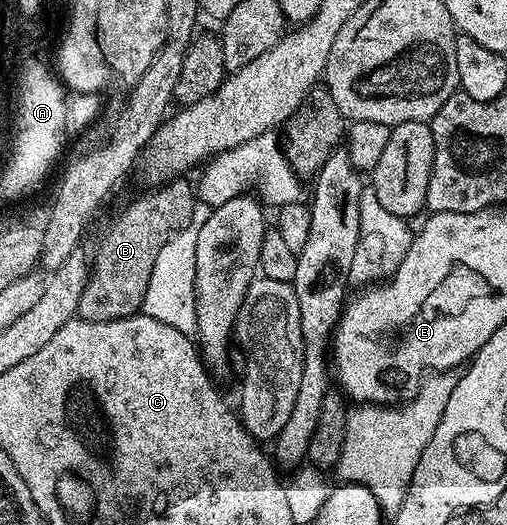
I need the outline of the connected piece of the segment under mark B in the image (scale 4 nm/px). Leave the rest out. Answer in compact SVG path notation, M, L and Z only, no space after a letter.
M170 178L151 192L130 200L114 216L114 221L102 232L94 260L89 261L84 292L80 294L77 319L88 322L112 322L135 315L144 302L156 254L177 232L191 227L196 192L186 178Z

